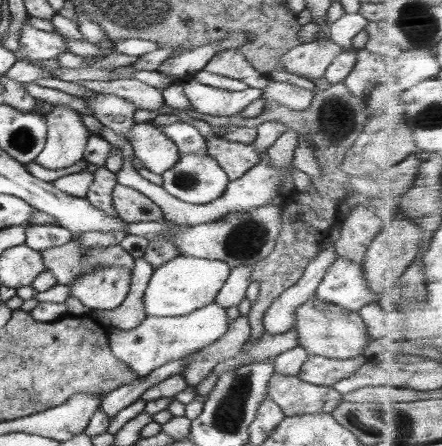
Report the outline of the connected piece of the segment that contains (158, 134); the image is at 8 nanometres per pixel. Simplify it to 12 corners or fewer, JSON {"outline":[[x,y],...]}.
{"outline":[[150,122],[127,137],[145,173],[161,176],[181,156],[177,145]]}

